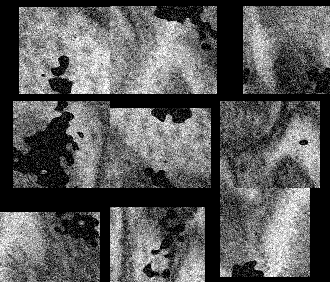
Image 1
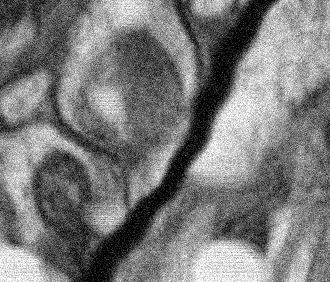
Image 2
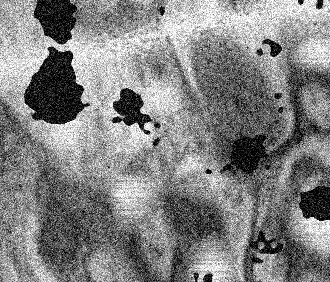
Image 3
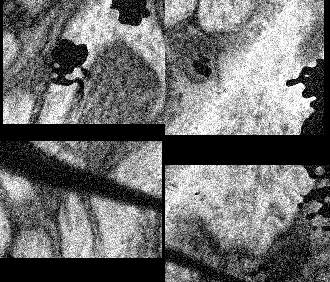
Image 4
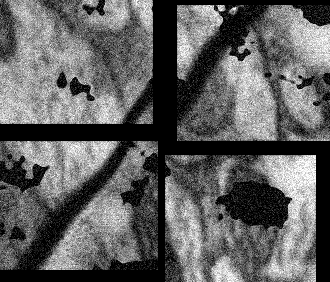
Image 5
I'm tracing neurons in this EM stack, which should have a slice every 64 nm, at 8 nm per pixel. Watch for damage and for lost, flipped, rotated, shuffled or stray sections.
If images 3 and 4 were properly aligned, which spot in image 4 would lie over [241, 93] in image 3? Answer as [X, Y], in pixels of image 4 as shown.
[106, 84]

